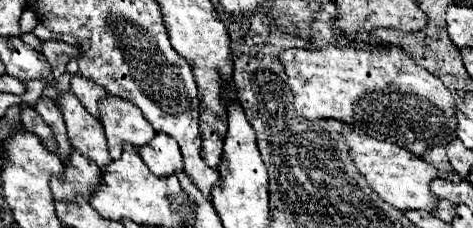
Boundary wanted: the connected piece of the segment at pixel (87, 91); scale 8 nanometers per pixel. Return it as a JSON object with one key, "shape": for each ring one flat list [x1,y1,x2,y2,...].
{"shape":[[73,74,71,76,71,90,77,94,77,98,83,102,83,106,95,116,99,118,99,110,97,104,101,98,105,98,105,88,101,88,95,80,89,80,81,74]]}

